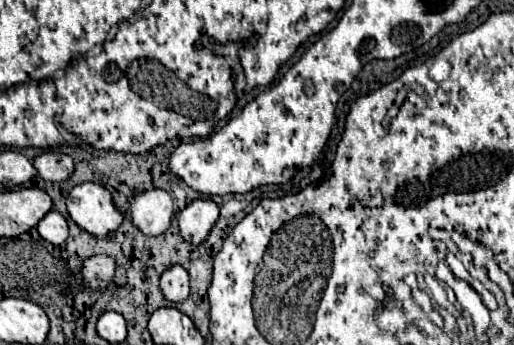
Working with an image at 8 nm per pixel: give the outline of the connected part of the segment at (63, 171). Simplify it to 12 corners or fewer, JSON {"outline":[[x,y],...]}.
{"outline":[[44,151],[34,167],[44,181],[66,181],[74,161],[66,153]]}

